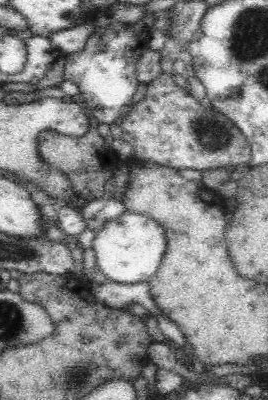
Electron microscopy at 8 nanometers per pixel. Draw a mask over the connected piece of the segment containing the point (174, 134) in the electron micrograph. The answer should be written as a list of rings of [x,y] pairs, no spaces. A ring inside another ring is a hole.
[[[160,72],[146,84],[145,96],[132,104],[119,125],[121,139],[132,145],[138,158],[172,169],[224,168],[248,163],[251,145],[248,138],[210,103],[200,102],[174,83],[171,75]]]

